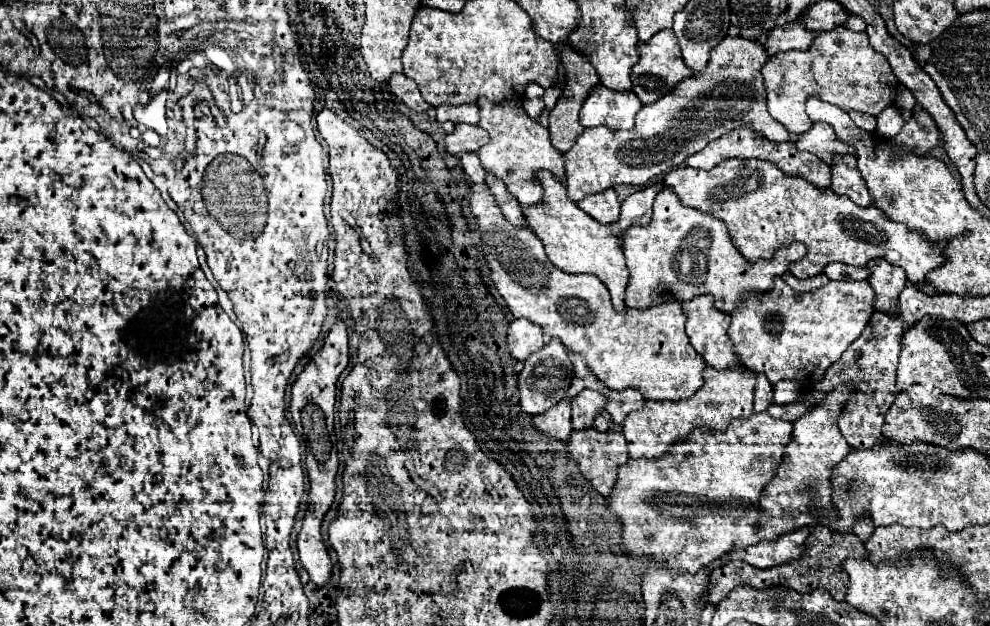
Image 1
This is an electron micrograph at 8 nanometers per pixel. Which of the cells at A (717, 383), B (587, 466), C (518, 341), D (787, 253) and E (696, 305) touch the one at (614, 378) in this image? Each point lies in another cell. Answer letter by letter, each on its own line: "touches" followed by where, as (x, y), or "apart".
A: touches (683, 398)
B: apart
C: touches (533, 323)
D: touches (652, 306)
E: touches (688, 336)

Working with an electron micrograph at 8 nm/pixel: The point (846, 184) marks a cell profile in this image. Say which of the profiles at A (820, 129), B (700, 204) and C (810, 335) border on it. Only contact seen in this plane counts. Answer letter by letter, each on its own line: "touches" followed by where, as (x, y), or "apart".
A: touches (840, 158)
B: touches (850, 199)
C: apart

